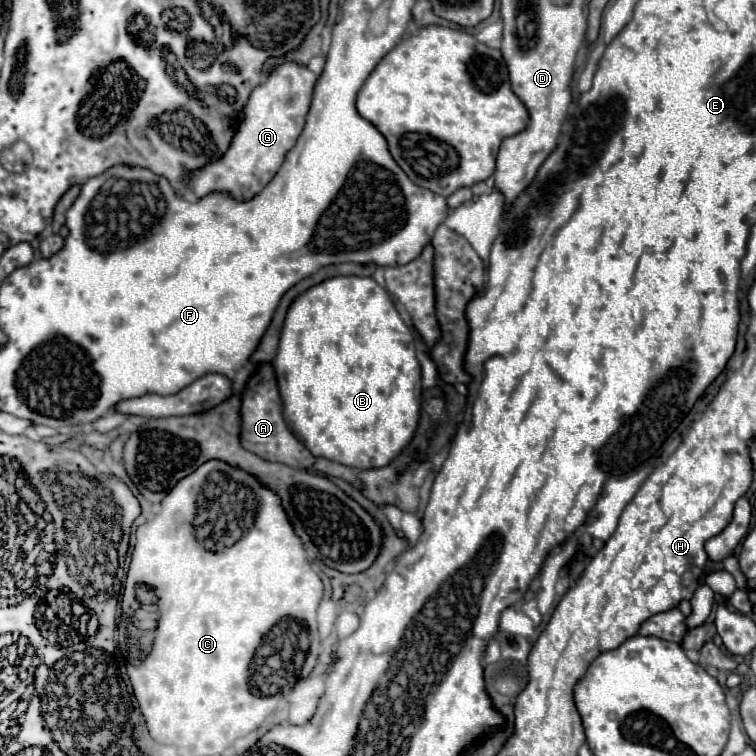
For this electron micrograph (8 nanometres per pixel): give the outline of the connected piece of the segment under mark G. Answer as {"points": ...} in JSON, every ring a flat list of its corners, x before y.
{"points":[[288,63,280,65,266,83,258,85,242,111,242,123,238,123,230,151,218,163,210,163,210,167,194,171,192,191,196,197,202,199,210,193,228,193,236,201,250,201,256,197,278,173,286,153,294,147,302,133,316,81,318,77,308,67]]}

